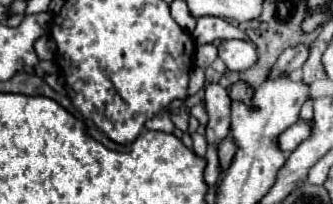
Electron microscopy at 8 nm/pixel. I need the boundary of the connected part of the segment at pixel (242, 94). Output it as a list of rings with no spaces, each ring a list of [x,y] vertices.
[[[238,80],[228,88],[228,96],[230,96],[230,100],[238,100],[238,102],[244,102],[244,104],[252,106],[254,88],[250,84],[246,84],[244,80]]]

